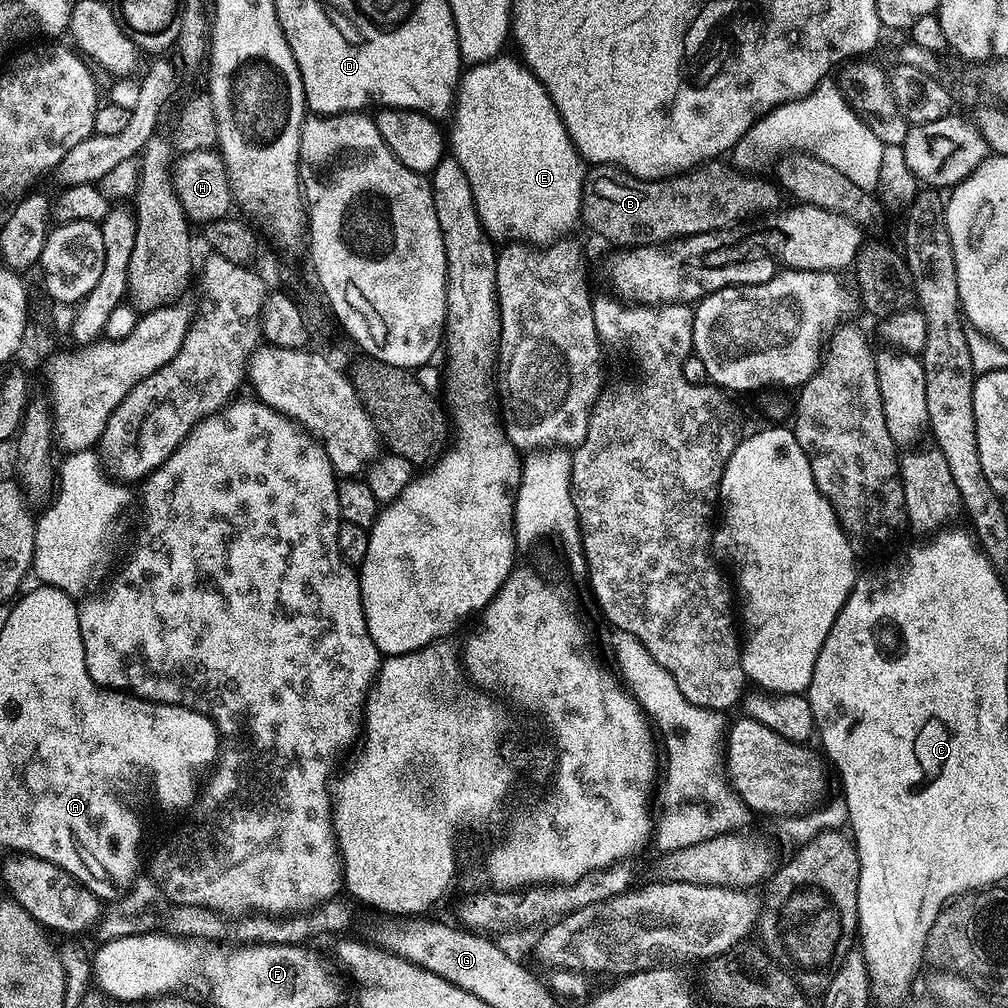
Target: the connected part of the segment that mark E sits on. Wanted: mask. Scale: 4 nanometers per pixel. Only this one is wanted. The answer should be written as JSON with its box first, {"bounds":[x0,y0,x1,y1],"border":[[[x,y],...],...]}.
{"bounds":[450,54,586,246],"border":[[[501,54],[490,62],[471,65],[461,75],[450,113],[450,156],[458,162],[458,166],[462,166],[480,218],[493,241],[552,246],[563,241],[567,237],[564,235],[580,220],[586,164],[572,145],[568,131],[542,82],[538,82],[535,74],[515,55],[508,55]]]}

